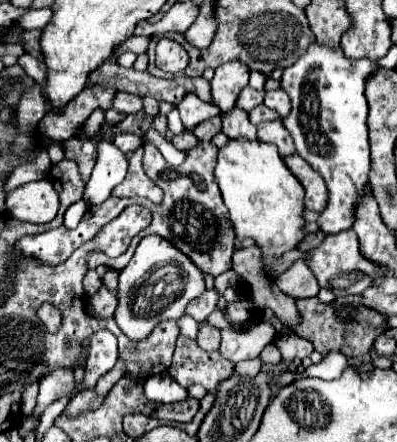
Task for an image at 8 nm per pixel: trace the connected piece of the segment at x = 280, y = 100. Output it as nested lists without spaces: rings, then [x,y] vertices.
[[[279,88],[279,90],[265,90],[265,106],[273,108],[279,112],[279,116],[287,116],[287,110],[291,110],[289,96]]]

